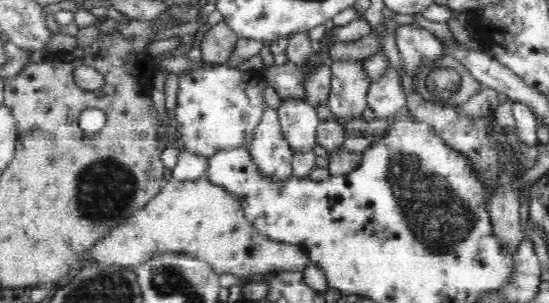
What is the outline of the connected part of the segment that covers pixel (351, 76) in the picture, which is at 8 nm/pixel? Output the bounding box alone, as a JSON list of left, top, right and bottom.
[327,60,372,124]

